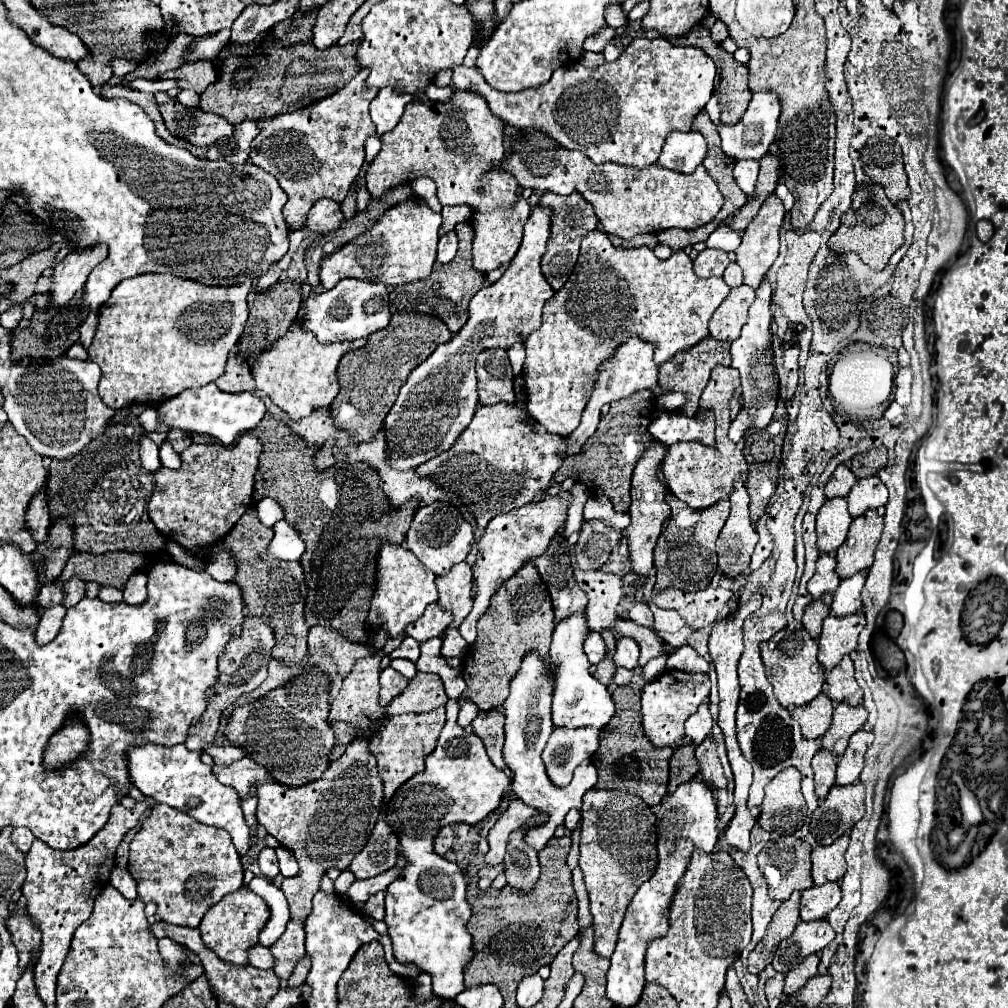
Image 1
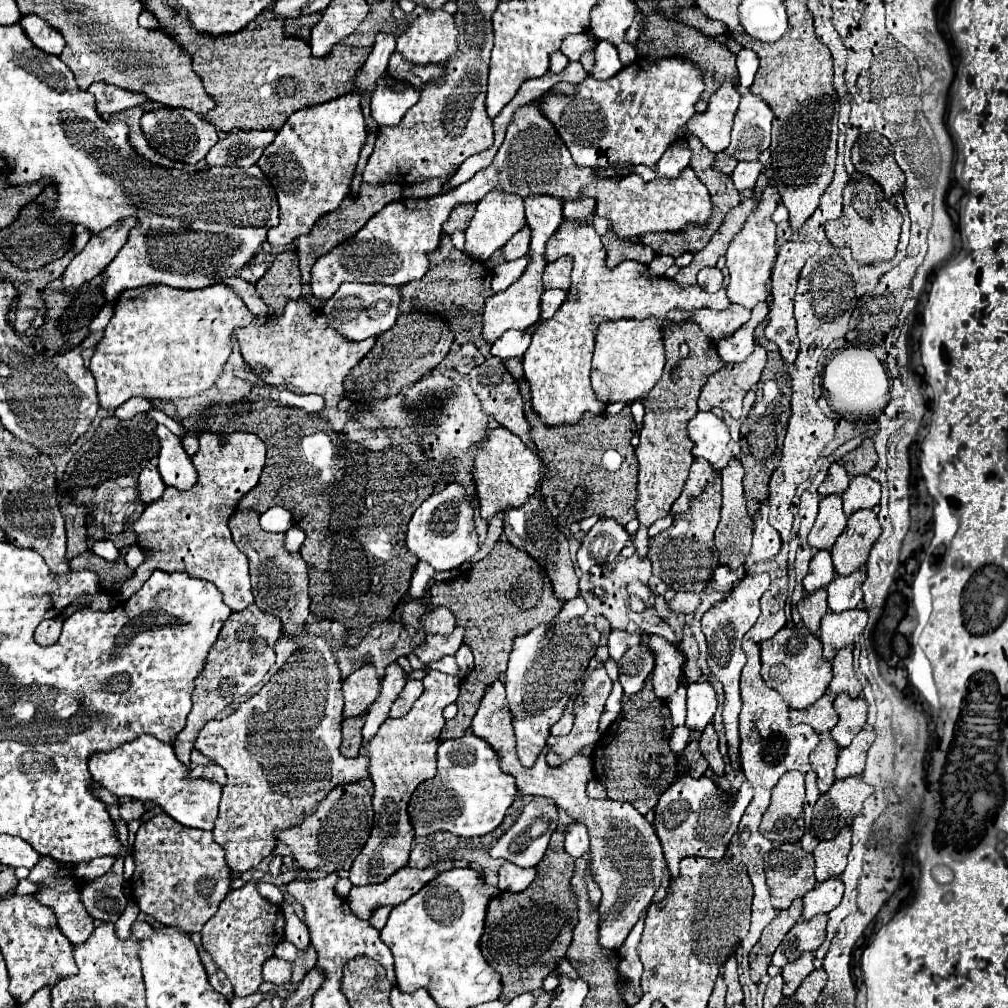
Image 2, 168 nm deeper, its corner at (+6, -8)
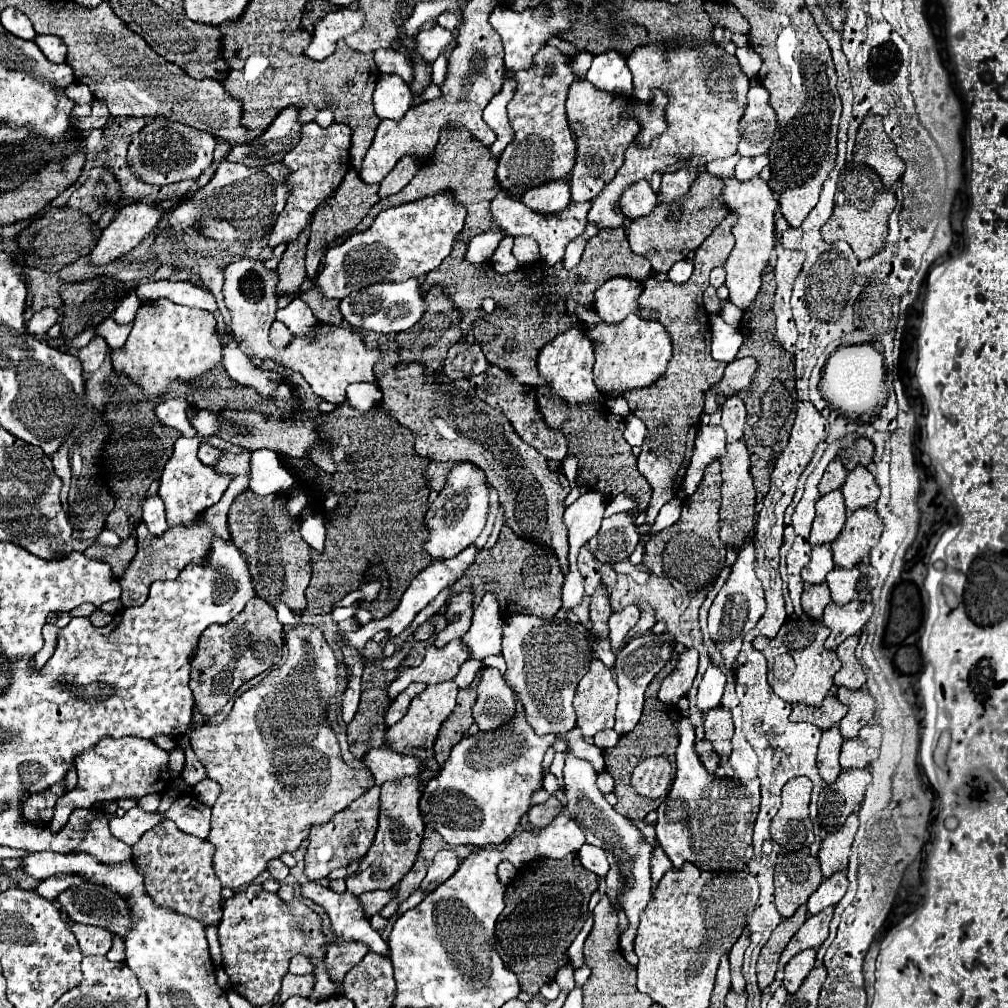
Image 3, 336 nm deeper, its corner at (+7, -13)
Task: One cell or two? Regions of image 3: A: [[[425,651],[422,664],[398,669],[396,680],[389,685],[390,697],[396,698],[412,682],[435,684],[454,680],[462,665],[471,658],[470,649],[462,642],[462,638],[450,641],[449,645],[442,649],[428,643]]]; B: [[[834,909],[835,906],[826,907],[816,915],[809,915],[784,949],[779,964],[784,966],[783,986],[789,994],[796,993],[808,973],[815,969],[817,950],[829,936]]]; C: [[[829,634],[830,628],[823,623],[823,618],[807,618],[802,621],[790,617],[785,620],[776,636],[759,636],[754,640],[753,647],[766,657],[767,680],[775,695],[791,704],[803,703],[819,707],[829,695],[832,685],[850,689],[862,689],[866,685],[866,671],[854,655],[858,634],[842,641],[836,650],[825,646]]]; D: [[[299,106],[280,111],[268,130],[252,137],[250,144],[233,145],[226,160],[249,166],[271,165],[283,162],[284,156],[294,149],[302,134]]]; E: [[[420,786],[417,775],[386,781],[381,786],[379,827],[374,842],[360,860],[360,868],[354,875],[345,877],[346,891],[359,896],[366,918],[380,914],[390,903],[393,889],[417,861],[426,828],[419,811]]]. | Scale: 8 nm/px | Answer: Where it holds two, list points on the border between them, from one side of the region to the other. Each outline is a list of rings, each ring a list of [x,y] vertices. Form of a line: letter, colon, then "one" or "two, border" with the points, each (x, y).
A: one
B: two, border (816, 950), (805, 948), (798, 952), (784, 966)
C: two, border (835, 650), (841, 666), (833, 676), (832, 681), (834, 684)
D: one
E: two, border (392, 890), (378, 889), (363, 892), (359, 896)

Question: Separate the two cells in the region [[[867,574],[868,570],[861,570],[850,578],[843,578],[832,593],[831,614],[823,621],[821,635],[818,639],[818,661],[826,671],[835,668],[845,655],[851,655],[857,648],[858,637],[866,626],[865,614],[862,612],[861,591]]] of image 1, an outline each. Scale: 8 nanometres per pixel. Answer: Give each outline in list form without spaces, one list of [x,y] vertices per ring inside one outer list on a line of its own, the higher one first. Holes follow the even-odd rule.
[[[861,570],[850,578],[843,578],[832,593],[831,614],[835,616],[853,615],[862,611],[861,591],[867,578],[868,570]]]
[[[864,612],[853,615],[835,616],[830,614],[823,621],[819,636],[818,661],[826,671],[835,668],[845,655],[851,655],[857,648],[860,633],[866,626]]]

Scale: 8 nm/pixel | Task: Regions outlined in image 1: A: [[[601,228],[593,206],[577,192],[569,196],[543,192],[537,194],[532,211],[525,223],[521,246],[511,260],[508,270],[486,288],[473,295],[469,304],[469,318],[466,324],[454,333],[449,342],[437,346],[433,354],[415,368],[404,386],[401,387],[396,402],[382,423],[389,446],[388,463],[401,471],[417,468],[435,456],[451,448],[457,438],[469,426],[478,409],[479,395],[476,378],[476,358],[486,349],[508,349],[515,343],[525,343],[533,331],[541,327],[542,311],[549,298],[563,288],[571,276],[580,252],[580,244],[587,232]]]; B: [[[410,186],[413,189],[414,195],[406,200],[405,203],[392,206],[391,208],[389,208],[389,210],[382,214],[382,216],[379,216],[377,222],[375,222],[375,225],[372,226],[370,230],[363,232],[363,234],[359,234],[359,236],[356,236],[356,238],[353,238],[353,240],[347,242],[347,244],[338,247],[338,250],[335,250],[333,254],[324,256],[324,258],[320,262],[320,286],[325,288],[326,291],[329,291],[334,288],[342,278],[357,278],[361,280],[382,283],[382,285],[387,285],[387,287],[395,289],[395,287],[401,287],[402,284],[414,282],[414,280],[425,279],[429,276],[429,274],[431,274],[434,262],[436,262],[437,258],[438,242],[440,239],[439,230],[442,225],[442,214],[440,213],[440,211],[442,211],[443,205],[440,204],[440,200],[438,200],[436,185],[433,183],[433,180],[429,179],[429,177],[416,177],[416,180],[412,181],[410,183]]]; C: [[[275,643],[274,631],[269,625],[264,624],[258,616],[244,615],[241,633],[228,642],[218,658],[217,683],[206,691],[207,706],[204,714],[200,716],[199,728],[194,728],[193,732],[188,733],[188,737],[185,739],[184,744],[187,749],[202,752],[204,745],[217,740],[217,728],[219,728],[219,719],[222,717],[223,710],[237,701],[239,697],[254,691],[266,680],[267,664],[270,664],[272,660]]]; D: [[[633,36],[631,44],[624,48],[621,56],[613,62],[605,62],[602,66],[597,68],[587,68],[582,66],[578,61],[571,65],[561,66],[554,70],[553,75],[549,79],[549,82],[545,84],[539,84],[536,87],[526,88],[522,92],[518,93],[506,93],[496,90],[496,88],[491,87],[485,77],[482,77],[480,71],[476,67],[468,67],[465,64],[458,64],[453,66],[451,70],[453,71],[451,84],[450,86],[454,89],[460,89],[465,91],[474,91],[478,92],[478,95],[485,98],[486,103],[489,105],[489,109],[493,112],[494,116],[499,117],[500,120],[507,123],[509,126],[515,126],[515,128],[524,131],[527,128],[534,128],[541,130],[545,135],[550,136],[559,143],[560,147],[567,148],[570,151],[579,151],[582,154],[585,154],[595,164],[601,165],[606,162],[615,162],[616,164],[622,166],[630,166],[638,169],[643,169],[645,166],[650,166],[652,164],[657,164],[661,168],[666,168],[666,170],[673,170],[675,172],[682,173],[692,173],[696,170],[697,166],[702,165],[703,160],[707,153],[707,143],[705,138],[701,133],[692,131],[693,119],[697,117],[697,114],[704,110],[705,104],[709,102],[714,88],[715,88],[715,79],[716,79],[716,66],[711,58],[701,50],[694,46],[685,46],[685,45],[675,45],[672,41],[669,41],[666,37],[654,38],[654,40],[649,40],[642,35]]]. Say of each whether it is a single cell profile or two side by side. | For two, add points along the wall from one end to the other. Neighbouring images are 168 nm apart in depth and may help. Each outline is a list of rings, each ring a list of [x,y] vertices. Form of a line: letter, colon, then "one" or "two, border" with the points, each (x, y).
A: two, border (536, 201), (552, 212), (549, 237), (540, 260), (540, 269), (555, 292)
B: two, border (414, 195), (418, 195), (435, 212), (439, 213)
C: one
D: two, border (691, 131), (673, 130), (666, 137), (656, 162)

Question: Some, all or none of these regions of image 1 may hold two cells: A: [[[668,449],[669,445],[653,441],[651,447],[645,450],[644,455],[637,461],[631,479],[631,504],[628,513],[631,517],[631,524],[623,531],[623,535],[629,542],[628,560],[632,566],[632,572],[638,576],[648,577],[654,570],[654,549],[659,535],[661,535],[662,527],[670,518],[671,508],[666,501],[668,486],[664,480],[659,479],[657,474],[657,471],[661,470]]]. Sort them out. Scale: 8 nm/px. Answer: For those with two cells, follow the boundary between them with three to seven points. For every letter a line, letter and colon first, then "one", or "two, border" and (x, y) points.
A: one

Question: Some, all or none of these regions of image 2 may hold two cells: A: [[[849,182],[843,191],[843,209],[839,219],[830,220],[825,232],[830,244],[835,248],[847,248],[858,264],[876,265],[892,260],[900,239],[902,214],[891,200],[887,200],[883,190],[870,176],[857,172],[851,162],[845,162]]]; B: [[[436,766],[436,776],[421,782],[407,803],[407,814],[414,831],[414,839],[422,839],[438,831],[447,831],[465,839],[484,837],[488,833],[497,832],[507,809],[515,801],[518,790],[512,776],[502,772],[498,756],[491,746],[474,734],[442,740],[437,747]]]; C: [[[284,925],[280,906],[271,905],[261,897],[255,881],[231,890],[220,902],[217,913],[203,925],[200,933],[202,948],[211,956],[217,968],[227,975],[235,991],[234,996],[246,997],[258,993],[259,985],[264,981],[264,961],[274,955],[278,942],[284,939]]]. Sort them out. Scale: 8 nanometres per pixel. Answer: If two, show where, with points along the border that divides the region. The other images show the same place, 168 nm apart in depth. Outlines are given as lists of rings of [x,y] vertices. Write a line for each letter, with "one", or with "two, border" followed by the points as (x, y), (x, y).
A: one
B: one
C: one

